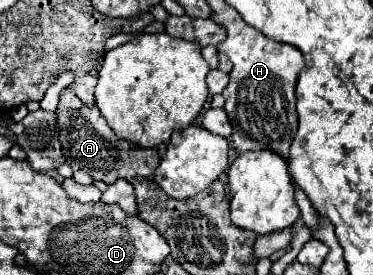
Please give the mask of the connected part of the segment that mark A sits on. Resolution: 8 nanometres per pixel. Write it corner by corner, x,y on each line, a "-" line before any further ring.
64,89
60,95
60,103
56,109
58,123
60,123
60,135
64,143
64,155
68,159
68,165
74,171
88,171
96,181
114,183
116,179
134,181
136,177
154,179
154,173
160,165
158,151
136,151
136,147
128,147
122,139
116,139
116,133
108,127
106,119
96,107
86,107
74,91

